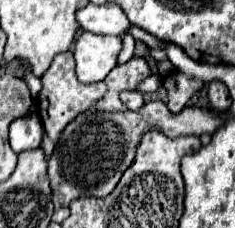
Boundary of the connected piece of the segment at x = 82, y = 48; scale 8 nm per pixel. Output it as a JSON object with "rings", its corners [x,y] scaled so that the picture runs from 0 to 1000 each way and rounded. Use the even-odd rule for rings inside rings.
{"rings":[[[349,140],[315,193],[323,333],[357,368],[426,360],[502,281],[519,167]]]}

